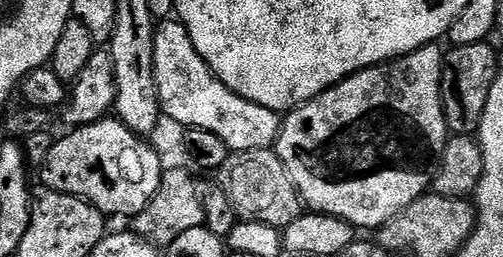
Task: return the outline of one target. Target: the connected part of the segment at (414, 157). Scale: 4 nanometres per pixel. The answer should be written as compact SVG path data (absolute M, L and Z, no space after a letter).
M441 44L425 45L408 55L398 57L394 61L386 61L383 65L373 65L346 77L338 85L333 85L316 99L306 102L298 109L293 110L284 117L282 130L278 133L276 152L287 169L288 175L294 180L295 187L303 202L313 212L327 213L329 216L341 217L358 231L373 230L379 223L385 223L398 216L402 210L408 208L419 197L431 188L432 179L437 177L438 168L442 165L442 156L446 150L448 130L446 128L445 107L442 99L442 69L444 49Z

